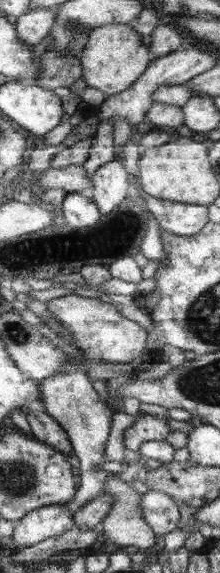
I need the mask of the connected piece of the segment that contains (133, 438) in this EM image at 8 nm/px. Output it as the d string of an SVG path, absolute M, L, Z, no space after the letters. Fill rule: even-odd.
M143 414L126 429L123 435L124 447L135 453L141 451L142 444L147 441L162 441L172 430L165 422L165 417Z

